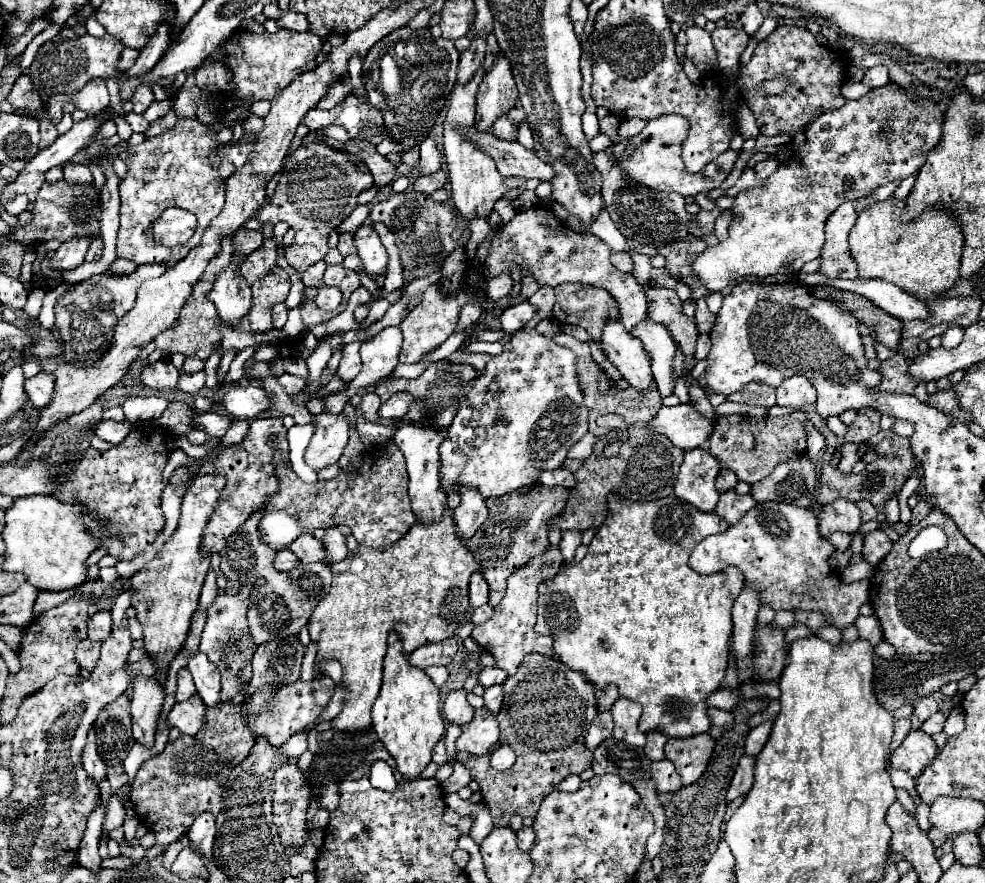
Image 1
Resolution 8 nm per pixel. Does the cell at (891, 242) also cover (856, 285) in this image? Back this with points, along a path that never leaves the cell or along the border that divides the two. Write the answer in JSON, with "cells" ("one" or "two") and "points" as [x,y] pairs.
{"cells":"two","points":[[858,277],[882,278],[902,288],[905,292],[914,294],[922,301],[928,302]]}

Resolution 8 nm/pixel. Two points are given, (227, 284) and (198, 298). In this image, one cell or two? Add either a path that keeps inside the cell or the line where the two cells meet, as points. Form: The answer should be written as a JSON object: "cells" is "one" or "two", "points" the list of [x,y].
{"cells":"two","points":[[220,321],[216,306],[211,299],[208,299],[208,295],[213,289],[216,279],[234,261]]}

